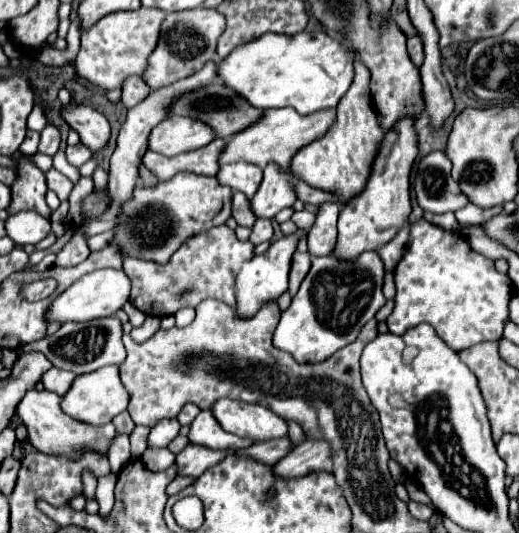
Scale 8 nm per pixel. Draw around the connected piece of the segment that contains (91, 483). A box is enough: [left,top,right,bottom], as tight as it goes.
[82,471,97,500]

